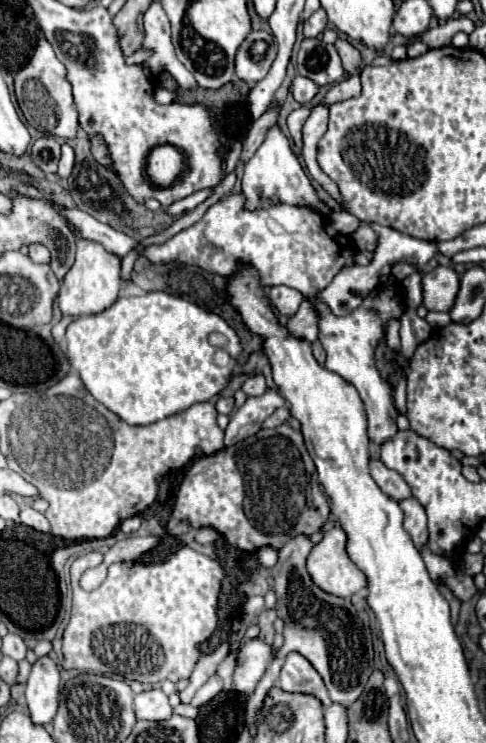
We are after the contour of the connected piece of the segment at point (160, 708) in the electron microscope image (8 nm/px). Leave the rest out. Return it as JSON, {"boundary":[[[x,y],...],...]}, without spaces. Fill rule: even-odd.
{"boundary":[[[160,687],[136,695],[134,711],[138,719],[150,719],[150,721],[162,721],[166,717],[172,717],[172,707],[168,703],[166,693]]]}

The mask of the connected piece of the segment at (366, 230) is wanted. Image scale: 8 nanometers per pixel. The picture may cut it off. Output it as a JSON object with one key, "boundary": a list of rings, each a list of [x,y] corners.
{"boundary":[[[365,222],[355,230],[354,241],[358,249],[374,252],[377,247],[378,236],[371,226]]]}

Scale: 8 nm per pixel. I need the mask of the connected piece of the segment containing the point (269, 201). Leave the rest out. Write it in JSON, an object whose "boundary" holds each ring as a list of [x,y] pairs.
{"boundary":[[[272,127],[260,145],[260,149],[254,153],[254,157],[244,165],[244,177],[242,177],[242,193],[246,197],[246,209],[268,209],[276,203],[288,203],[288,205],[302,205],[310,207],[316,213],[322,213],[324,217],[332,217],[332,207],[316,193],[312,187],[308,175],[304,173],[298,157],[290,151],[288,139],[282,135],[278,127]]]}

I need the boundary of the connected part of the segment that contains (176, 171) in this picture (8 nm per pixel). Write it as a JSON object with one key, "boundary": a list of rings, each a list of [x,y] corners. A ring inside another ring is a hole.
{"boundary":[[[172,145],[154,147],[146,161],[146,173],[148,179],[154,185],[168,187],[176,181],[176,177],[182,173],[182,155]]]}

